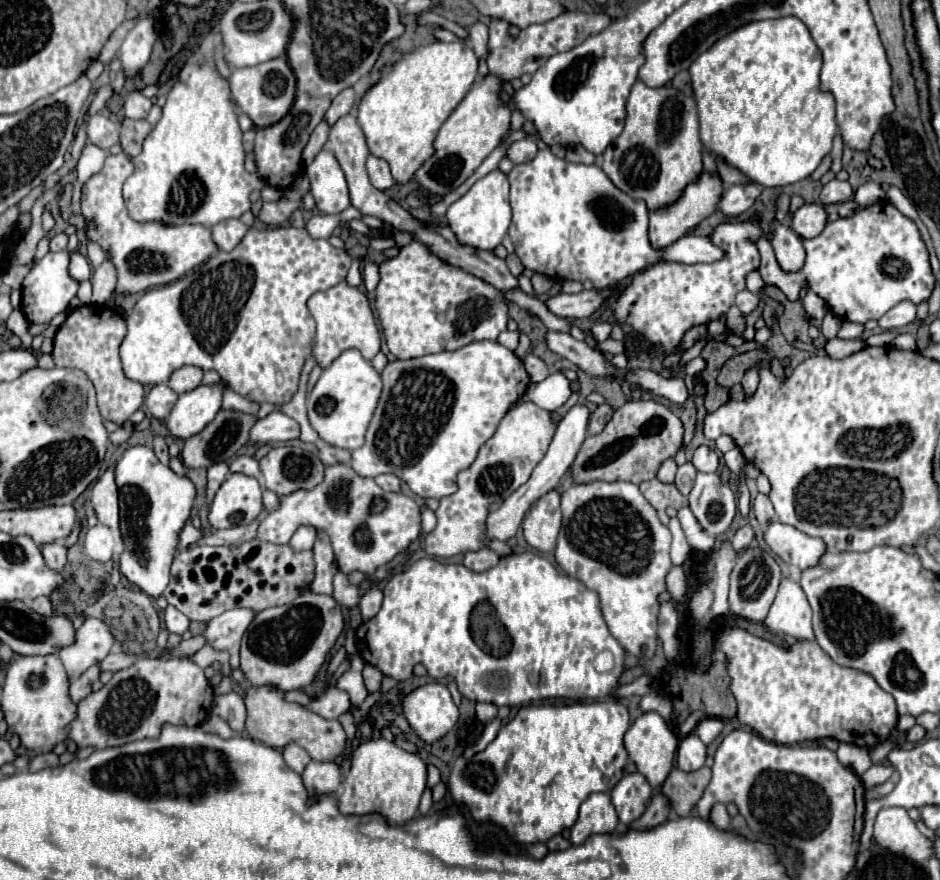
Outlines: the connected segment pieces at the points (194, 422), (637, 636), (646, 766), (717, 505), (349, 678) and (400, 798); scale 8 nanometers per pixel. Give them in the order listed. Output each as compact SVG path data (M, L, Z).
M213 384L197 386L195 390L181 394L169 418L165 420L165 426L171 432L171 436L187 440L201 432L221 410L223 390L223 384Z
M573 482L561 494L561 512L563 512L563 528L559 532L555 560L557 564L573 578L581 580L589 590L599 594L599 604L603 618L611 630L611 634L619 640L619 644L635 656L653 656L657 646L657 614L659 602L657 596L665 590L665 574L671 570L669 546L671 532L667 526L659 522L657 510L645 500L637 484L631 482Z
M643 712L625 734L625 748L629 752L629 758L637 764L637 770L649 780L649 784L655 790L659 790L659 786L663 786L665 778L669 776L677 746L679 746L679 738L673 734L669 724L657 712Z
M697 472L695 486L689 492L689 508L707 534L723 536L737 512L737 496L721 482L719 474Z
M353 656L351 668L337 680L337 688L345 690L351 696L353 706L363 704L363 700L367 698L367 690L365 690L365 684L363 684L363 678L361 678L359 660L361 660L361 656Z
M375 738L359 744L353 754L351 770L343 780L343 790L337 798L341 814L381 814L391 826L403 826L417 816L419 800L427 784L427 764L397 744Z

